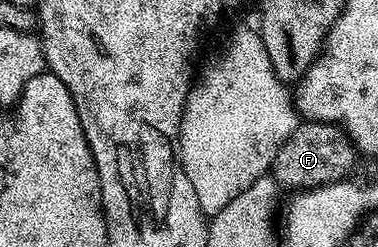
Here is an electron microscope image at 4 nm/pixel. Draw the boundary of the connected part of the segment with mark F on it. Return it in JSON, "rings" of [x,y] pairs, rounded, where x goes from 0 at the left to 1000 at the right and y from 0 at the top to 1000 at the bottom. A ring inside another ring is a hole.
{"rings":[[[815,486],[794,502],[770,559],[733,611],[722,717],[751,769],[836,765],[841,749],[876,749],[886,733],[926,721],[939,636],[944,640],[942,595],[905,506],[873,490]]]}

